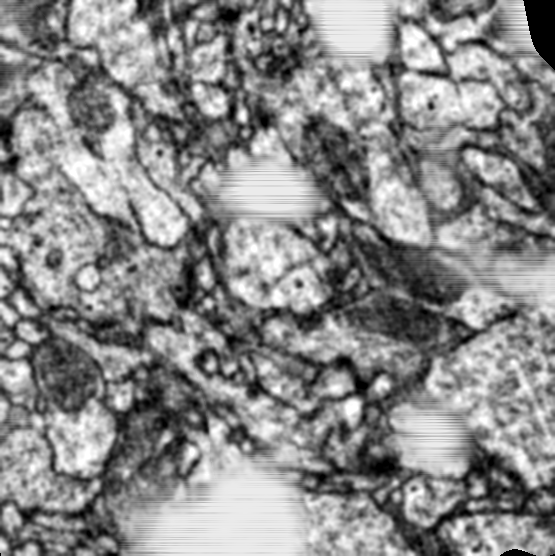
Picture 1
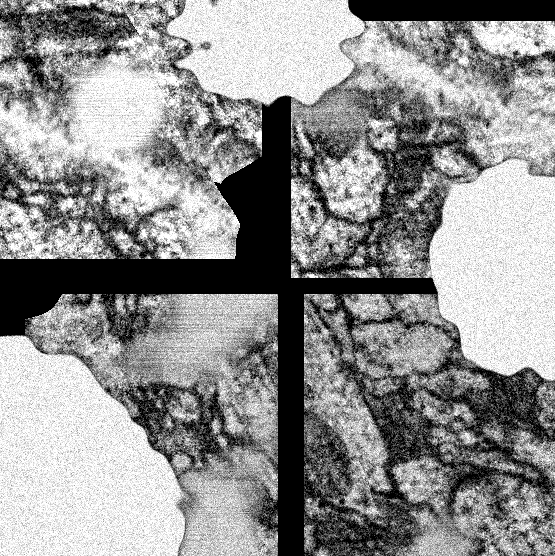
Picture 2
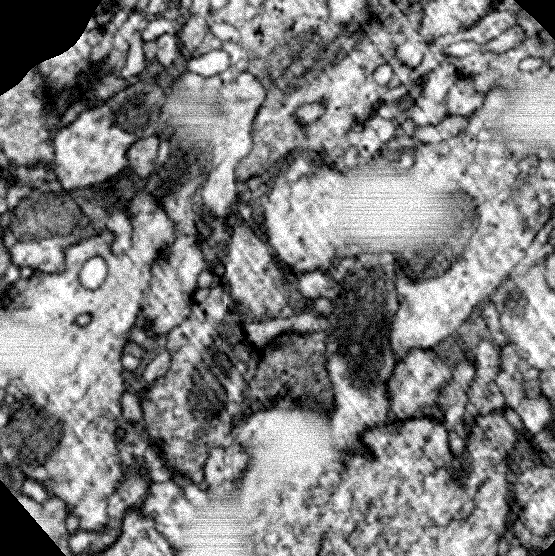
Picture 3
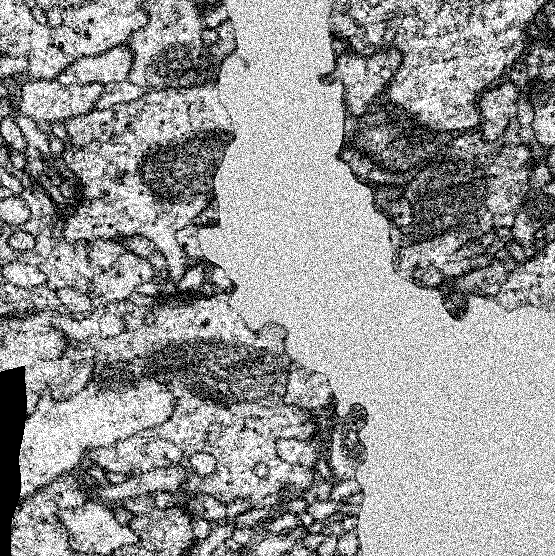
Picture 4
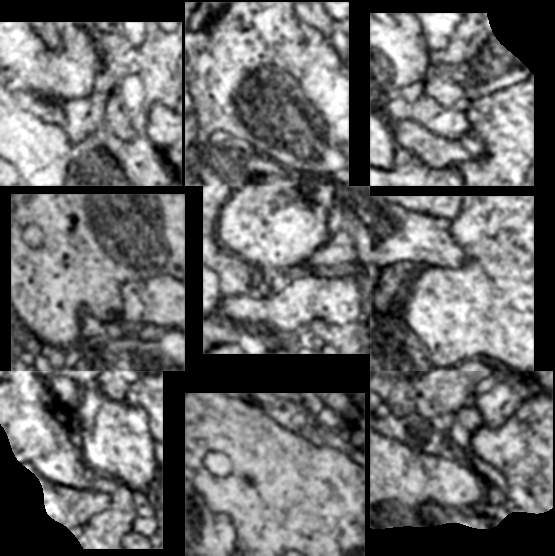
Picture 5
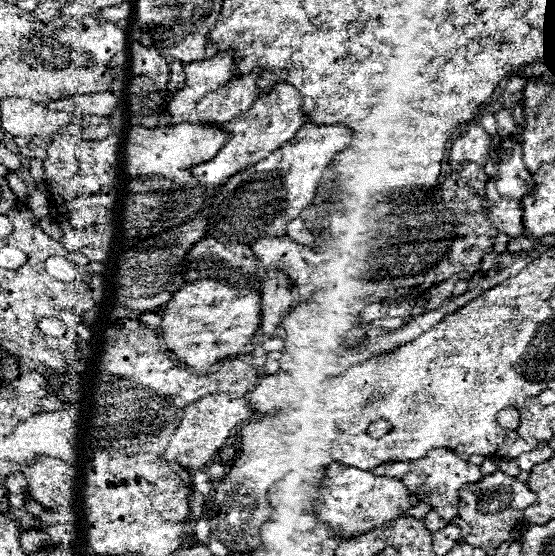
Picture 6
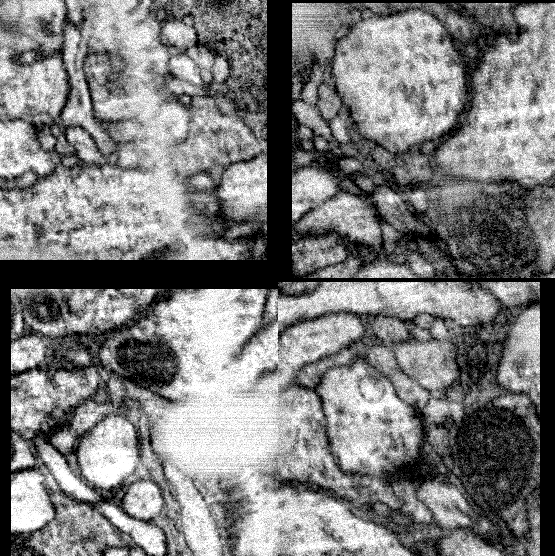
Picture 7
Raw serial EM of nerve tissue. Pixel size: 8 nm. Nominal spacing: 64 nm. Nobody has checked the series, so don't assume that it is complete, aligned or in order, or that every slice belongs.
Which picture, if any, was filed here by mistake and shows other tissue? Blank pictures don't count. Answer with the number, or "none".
7

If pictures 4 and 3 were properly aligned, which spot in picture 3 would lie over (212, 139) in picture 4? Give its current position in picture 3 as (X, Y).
(440, 259)

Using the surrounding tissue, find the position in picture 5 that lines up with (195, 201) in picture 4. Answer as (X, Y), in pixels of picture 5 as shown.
(258, 137)

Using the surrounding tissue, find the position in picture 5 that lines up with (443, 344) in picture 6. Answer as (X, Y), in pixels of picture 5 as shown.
(321, 470)

